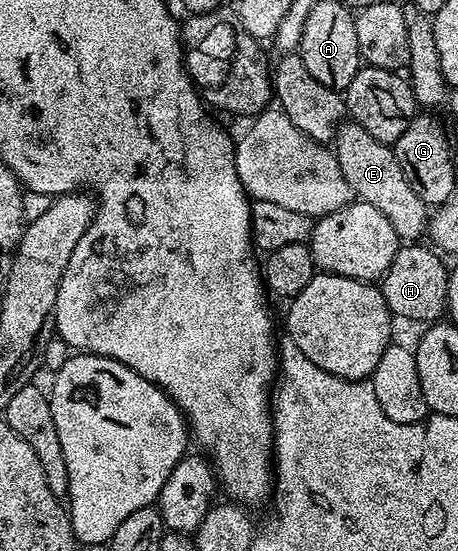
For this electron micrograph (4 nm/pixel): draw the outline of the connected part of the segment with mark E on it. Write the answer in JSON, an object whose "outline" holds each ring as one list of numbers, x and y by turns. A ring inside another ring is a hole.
{"outline":[[345,121,336,129,334,154,338,169,342,169,342,177,346,177,353,196,361,203,374,205,378,213,384,214,402,241,419,240,416,238,427,232,429,204,422,202,418,193,410,189,410,181,404,179,402,165,398,165,395,150,389,144,370,137,370,133,355,121]]}

